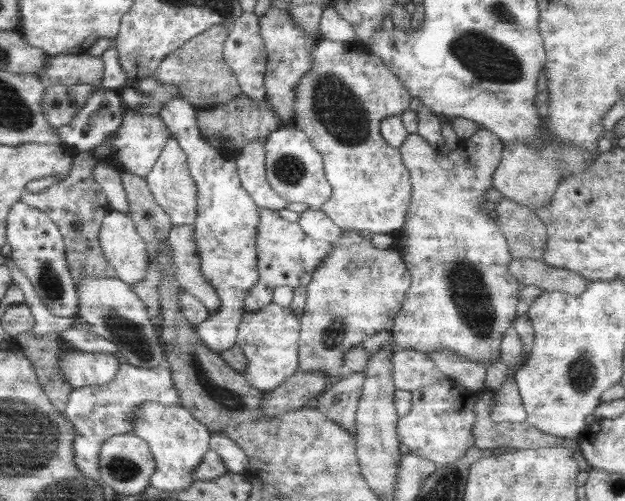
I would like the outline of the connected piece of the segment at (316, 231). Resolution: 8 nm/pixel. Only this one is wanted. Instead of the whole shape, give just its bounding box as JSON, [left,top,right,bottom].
[298,208,343,243]

